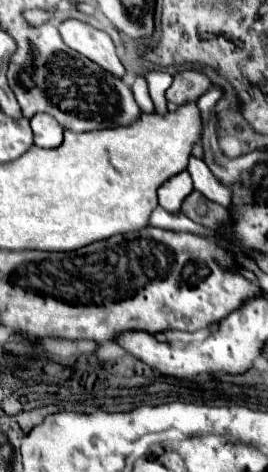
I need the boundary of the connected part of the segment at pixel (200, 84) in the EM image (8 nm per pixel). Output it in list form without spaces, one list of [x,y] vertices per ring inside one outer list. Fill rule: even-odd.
[[[180,71],[174,75],[174,83],[166,91],[166,99],[180,105],[188,99],[198,99],[210,89],[210,85],[210,79],[202,71]]]

